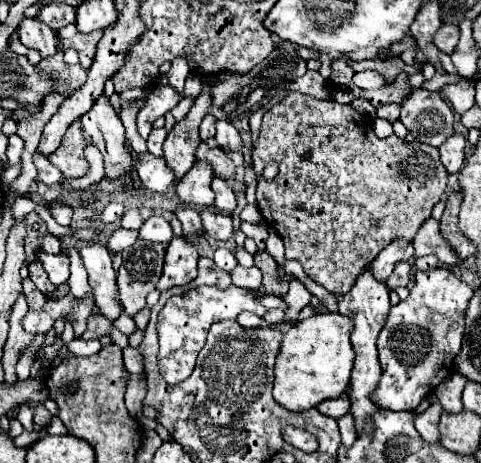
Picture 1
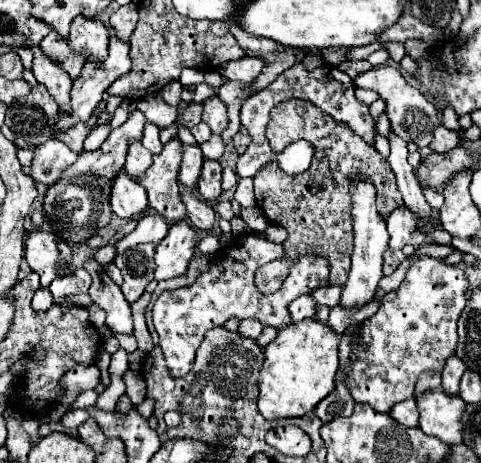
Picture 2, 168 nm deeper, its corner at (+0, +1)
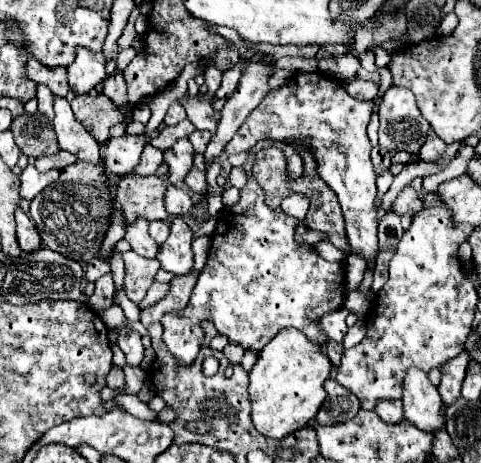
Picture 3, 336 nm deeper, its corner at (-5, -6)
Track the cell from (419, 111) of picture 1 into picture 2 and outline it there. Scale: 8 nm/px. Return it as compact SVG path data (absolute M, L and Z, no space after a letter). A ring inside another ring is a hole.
M385 65L385 67L373 67L361 75L355 77L355 85L357 87L363 87L363 89L373 89L375 93L379 93L379 97L385 99L387 103L387 117L391 121L391 127L393 131L405 139L407 143L415 143L419 149L427 147L433 139L433 129L437 129L441 125L441 117L439 117L439 111L437 107L413 85L409 85L405 81L405 77L391 65Z

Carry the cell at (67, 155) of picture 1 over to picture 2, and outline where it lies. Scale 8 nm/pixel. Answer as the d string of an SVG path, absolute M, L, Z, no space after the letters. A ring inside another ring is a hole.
M47 141L35 151L31 177L37 183L53 185L53 181L57 181L57 177L61 177L61 173L69 169L73 161L77 161L77 157L79 153L71 151L63 141Z

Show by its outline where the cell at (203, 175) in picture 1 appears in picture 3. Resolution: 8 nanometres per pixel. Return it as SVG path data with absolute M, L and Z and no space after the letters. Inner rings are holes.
M188 138L176 140L174 146L164 150L164 164L168 164L168 180L176 186L184 182L184 176L192 168L192 158L194 158L194 148Z

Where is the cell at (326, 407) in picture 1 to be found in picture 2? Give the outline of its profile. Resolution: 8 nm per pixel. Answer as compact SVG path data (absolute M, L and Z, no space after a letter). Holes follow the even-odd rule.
M337 379L335 383L335 391L329 393L329 397L325 397L317 407L315 407L315 415L323 421L329 423L335 417L347 417L353 413L355 401L349 393L349 389L345 387L345 383L341 379Z

